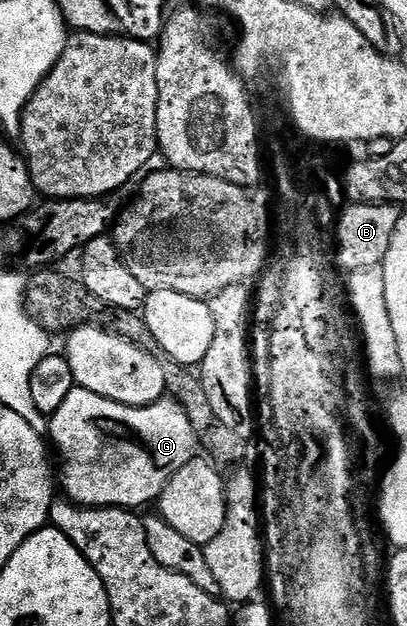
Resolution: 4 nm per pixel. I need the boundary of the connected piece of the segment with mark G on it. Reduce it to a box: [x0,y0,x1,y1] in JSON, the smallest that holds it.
[49,386,200,509]

